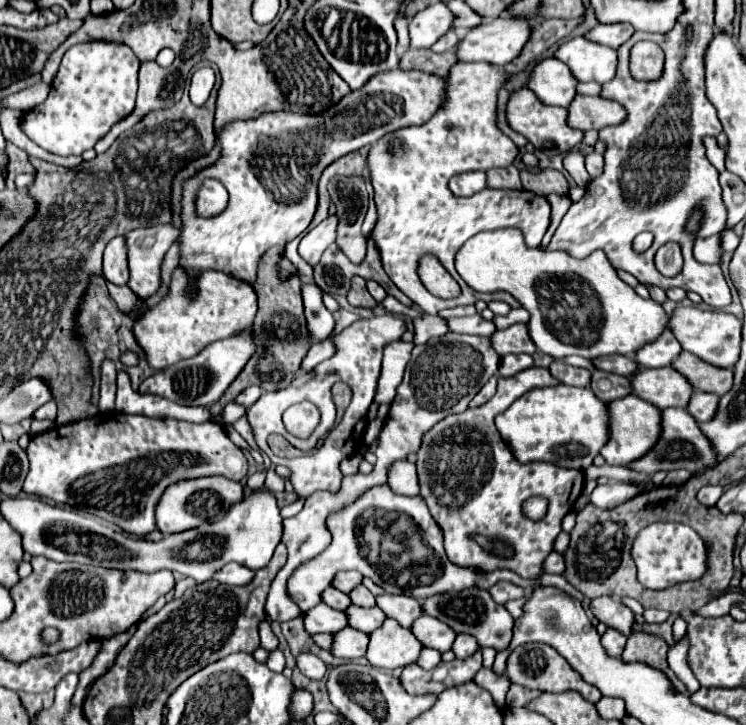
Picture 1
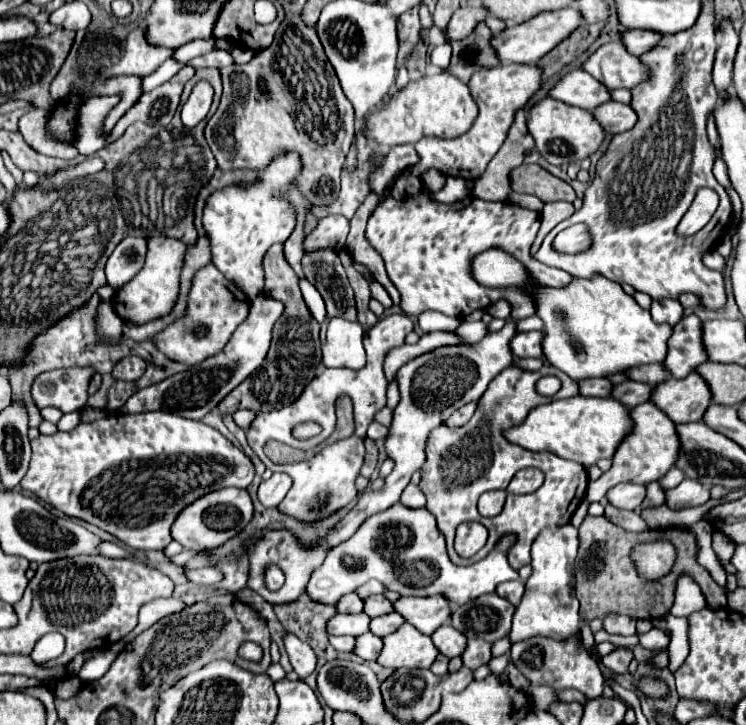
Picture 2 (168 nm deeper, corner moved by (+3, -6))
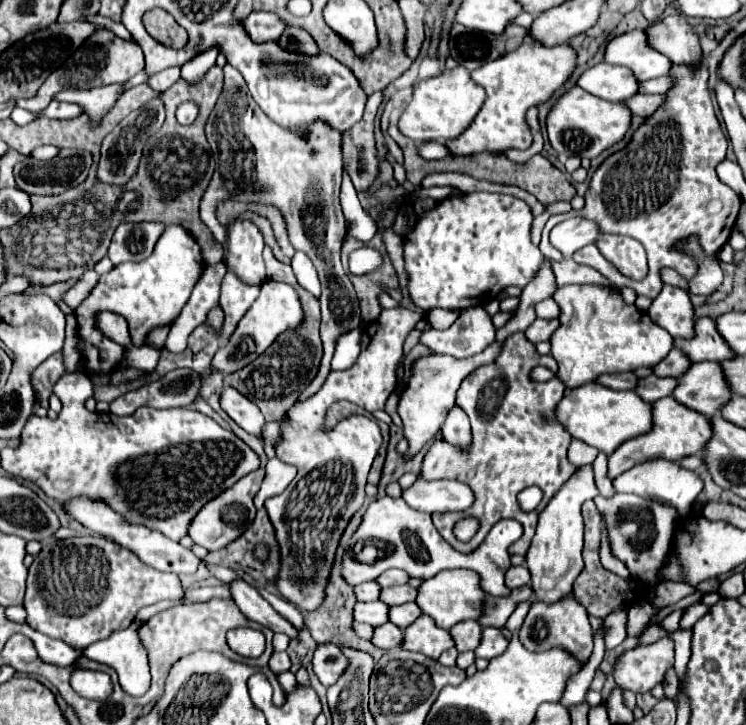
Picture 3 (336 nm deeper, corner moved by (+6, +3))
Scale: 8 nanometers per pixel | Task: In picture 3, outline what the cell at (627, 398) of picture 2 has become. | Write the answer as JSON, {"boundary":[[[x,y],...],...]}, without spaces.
{"boundary":[[[652,374],[651,377],[639,381],[635,393],[641,395],[645,401],[655,403],[657,399],[671,395],[671,391],[673,391],[675,387],[677,387],[677,381],[675,381],[675,379],[661,379],[661,377],[655,377],[655,375]]]}

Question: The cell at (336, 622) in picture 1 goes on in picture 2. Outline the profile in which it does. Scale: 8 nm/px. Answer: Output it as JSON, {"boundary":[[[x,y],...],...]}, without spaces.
{"boundary":[[[360,612],[360,614],[336,614],[326,622],[326,632],[332,636],[360,636],[368,630],[370,618]]]}

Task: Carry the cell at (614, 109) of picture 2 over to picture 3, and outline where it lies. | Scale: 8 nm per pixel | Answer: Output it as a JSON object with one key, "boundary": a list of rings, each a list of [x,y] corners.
{"boundary":[[[635,95],[635,97],[631,97],[629,101],[625,101],[625,105],[633,111],[633,115],[649,117],[649,115],[653,115],[665,101],[667,101],[667,95]]]}

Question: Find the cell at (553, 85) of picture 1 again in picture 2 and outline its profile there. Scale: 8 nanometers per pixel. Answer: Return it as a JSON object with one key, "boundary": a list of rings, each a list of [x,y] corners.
{"boundary":[[[572,70],[572,72],[564,74],[552,86],[548,96],[554,98],[554,100],[562,100],[562,102],[566,102],[570,106],[586,108],[586,110],[592,110],[598,104],[610,100],[608,88],[604,84],[600,84],[598,80],[594,80],[584,70]]]}

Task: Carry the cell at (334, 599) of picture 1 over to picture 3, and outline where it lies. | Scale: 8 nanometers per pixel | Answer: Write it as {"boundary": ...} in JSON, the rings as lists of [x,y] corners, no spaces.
{"boundary":[[[375,581],[361,583],[361,585],[355,587],[355,593],[357,593],[359,601],[375,601],[375,599],[379,599],[379,591],[381,591],[381,587]]]}

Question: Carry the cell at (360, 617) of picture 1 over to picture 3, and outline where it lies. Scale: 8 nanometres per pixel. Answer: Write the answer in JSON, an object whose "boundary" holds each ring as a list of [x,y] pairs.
{"boundary":[[[403,603],[403,605],[391,607],[389,621],[393,621],[399,627],[409,627],[419,615],[423,615],[423,611],[419,611],[417,603]]]}

